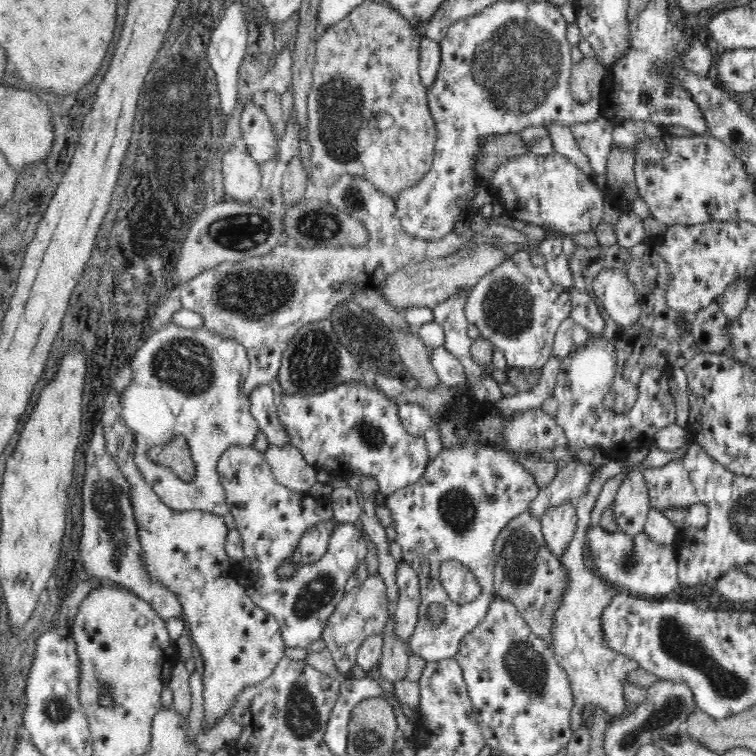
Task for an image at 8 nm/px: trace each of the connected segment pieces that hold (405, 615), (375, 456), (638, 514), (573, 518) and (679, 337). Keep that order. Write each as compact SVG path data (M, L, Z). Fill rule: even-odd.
M403 559L396 562L396 606L395 617L399 623L399 634L408 639L416 624L421 601L420 579L411 564Z
M370 381L370 387L356 383L335 386L332 390L318 394L290 394L282 392L280 402L275 405L277 420L284 429L287 440L292 443L316 471L338 473L340 470L359 471L362 475L371 475L377 479L379 490L384 494L392 494L399 488L407 487L422 478L432 456L428 450L425 435L410 434L401 426L397 418L397 405L387 396L378 392Z
M630 471L625 476L616 492L613 507L620 529L628 534L638 534L644 530L651 500L643 471Z
M564 500L546 506L540 517L546 543L559 557L572 541L579 525L576 500Z
M642 292L644 302L644 315L642 322L632 330L622 329L614 322L606 319L603 329L604 337L612 340L617 352L617 366L615 377L603 401L604 407L612 412L627 414L636 403L639 396L639 384L641 376L648 367L665 367L673 370L684 368L688 358L696 354L698 350L710 350L714 353L729 354L734 356L736 341L732 335L732 321L721 310L719 300L711 301L705 308L688 312L686 318L691 322L691 331L682 333L676 322L678 313L668 305L664 292Z

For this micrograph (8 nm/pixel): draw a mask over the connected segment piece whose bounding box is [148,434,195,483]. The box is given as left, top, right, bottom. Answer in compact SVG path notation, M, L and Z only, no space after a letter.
M177 434L166 443L148 450L148 458L170 467L182 481L191 483L195 479L195 464L184 436Z

